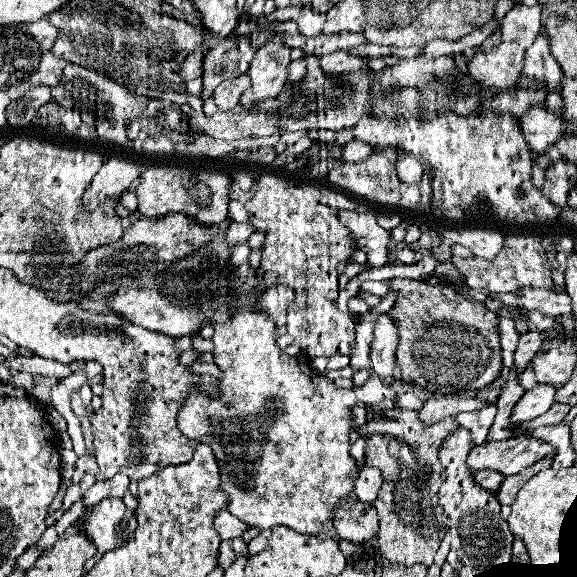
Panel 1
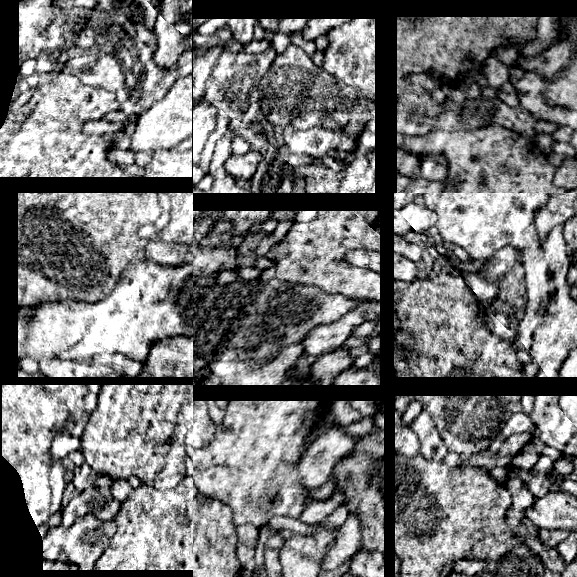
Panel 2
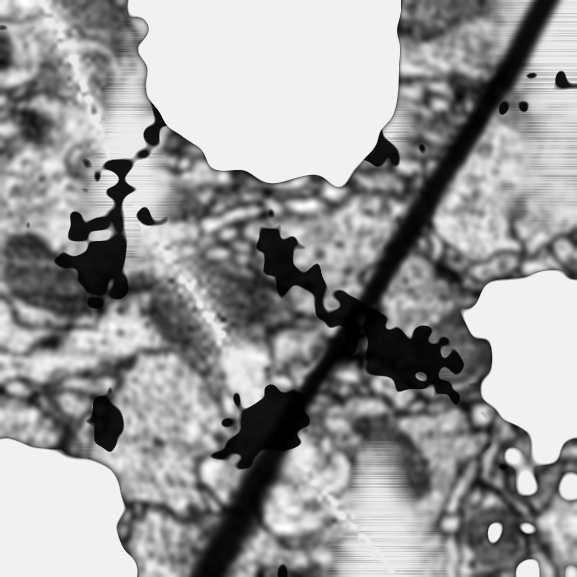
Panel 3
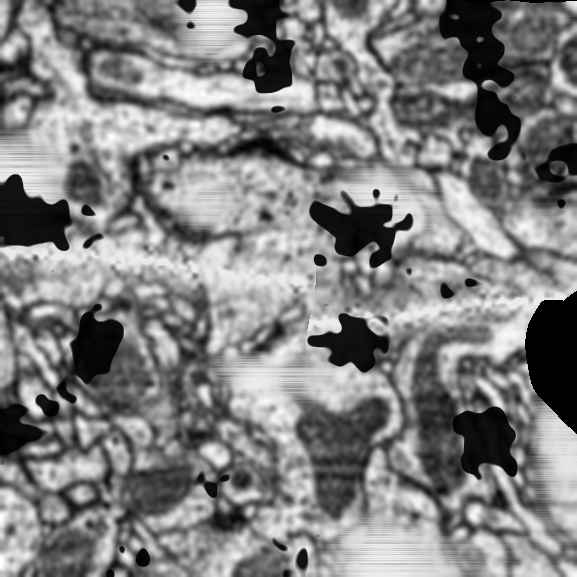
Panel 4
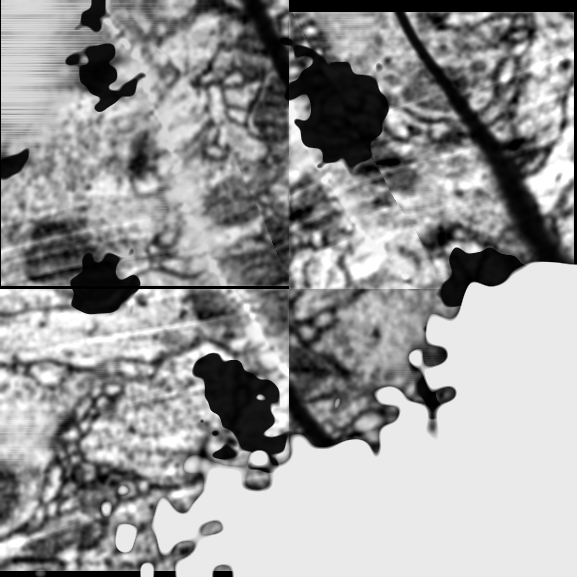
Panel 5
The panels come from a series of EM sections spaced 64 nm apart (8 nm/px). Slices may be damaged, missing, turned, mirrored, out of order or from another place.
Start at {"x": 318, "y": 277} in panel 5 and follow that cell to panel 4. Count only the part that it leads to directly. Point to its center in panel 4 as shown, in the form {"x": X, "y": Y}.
{"x": 310, "y": 424}

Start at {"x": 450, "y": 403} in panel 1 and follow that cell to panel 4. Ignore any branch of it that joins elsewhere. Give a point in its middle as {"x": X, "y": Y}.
{"x": 139, "y": 432}

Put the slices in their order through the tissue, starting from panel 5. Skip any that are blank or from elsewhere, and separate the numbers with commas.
5, 2, 3, 1, 4

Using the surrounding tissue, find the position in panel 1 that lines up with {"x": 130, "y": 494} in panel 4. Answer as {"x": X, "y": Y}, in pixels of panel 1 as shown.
{"x": 434, "y": 482}

